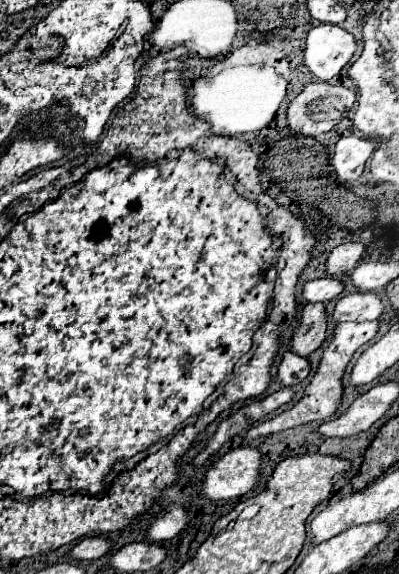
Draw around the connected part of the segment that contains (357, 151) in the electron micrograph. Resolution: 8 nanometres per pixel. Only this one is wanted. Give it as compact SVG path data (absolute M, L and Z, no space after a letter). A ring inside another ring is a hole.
M342 136L336 144L336 152L332 156L332 166L338 174L339 182L352 182L364 172L366 160L372 156L378 146L376 138L360 138L360 136Z

